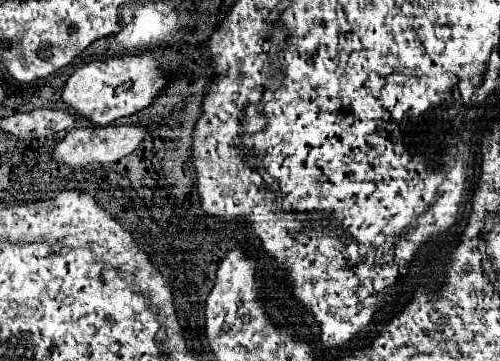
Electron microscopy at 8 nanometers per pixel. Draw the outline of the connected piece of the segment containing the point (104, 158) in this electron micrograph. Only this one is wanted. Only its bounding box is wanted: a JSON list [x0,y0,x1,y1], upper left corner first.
[52,125,146,167]

